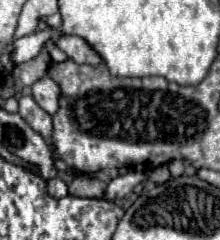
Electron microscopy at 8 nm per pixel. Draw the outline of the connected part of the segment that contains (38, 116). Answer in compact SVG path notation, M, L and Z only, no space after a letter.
M20 97L20 117L22 117L36 133L44 135L44 141L46 141L48 147L52 147L52 151L54 151L54 145L52 145L52 117L50 117L32 97Z

